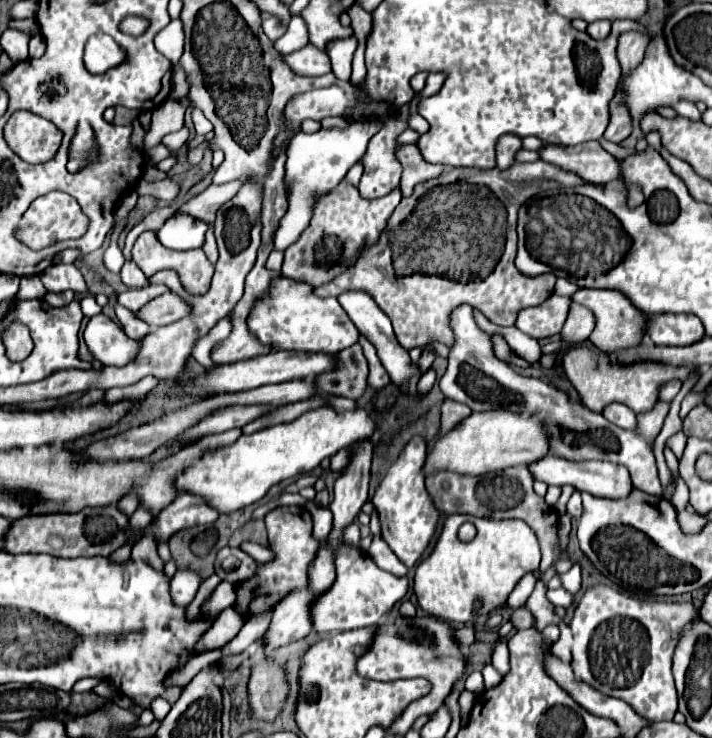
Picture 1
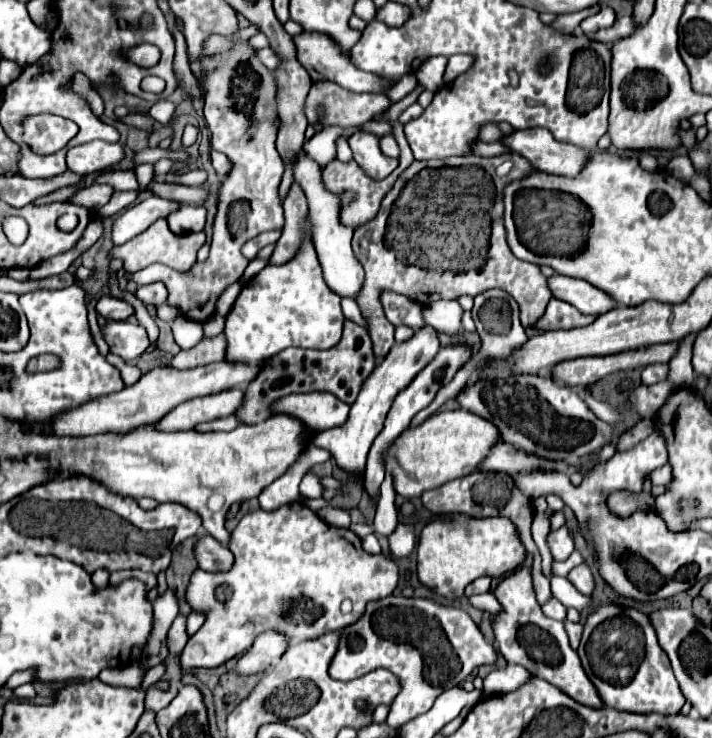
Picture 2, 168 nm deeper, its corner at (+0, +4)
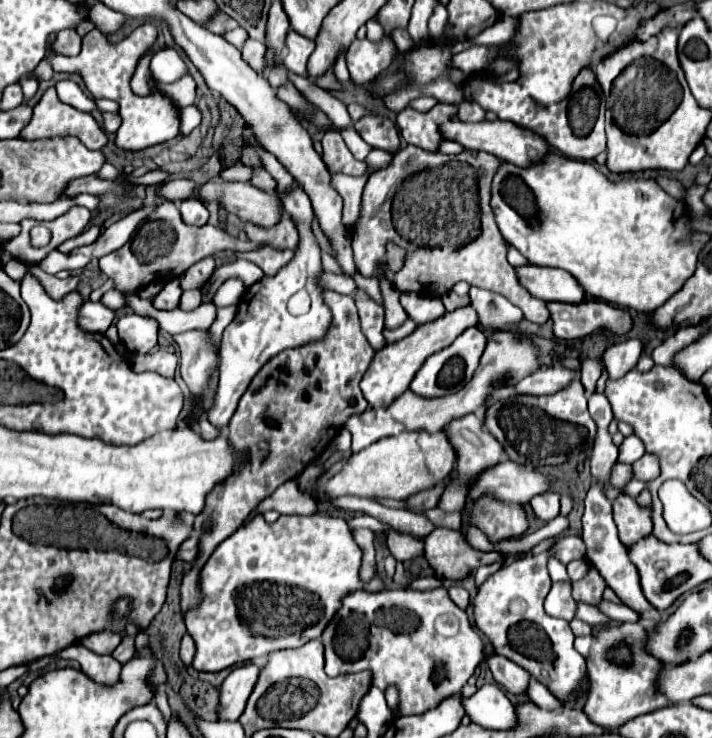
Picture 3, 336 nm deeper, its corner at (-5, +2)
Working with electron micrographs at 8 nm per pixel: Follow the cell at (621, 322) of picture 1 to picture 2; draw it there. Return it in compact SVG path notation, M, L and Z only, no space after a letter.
M555 273L553 277L547 279L547 285L553 297L571 303L585 315L603 315L607 309L615 307L615 303L607 293L597 291L597 287L581 279L571 279Z

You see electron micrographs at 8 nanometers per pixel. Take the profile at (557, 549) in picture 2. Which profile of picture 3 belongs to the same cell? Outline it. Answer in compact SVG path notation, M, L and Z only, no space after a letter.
M566 535L550 550L540 553L540 555L524 555L520 559L514 559L512 563L506 563L500 571L496 571L480 589L474 599L474 617L478 629L492 641L494 651L498 655L508 657L516 665L524 667L534 679L538 679L542 685L548 687L548 691L564 699L566 703L574 705L584 693L586 693L586 659L574 649L574 633L568 625L568 621L554 619L546 615L544 611L544 599L552 587L550 575L548 575L548 559L554 554L557 558L569 557L569 562L585 556L586 547L582 543L582 538L574 535Z

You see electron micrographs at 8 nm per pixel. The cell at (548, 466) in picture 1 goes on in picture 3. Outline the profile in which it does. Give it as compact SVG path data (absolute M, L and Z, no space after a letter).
M476 413L464 415L462 419L452 421L446 431L450 431L450 439L454 439L454 447L458 447L458 467L454 471L454 475L448 479L448 483L444 485L444 495L440 499L440 509L444 511L462 511L462 507L466 507L466 497L470 493L470 487L474 485L474 481L478 479L480 473L484 473L486 469L498 465L502 461L502 445L482 427L482 419L478 419Z

